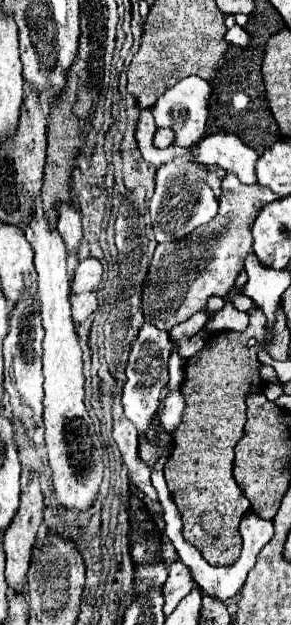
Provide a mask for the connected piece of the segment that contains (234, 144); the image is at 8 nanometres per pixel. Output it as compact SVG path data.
M224 130L210 134L204 142L196 146L192 156L200 164L216 164L224 170L234 172L244 184L256 184L254 148L246 146L234 134L226 134Z

